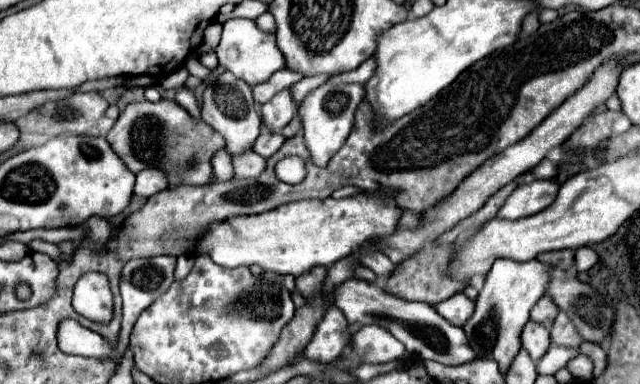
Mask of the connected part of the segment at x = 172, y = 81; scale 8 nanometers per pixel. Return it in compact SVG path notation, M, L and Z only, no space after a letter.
M181 67L181 69L177 69L175 73L167 75L167 77L165 77L165 89L177 89L177 87L181 87L181 85L185 83L187 75L189 75L189 71L187 71L185 67Z

